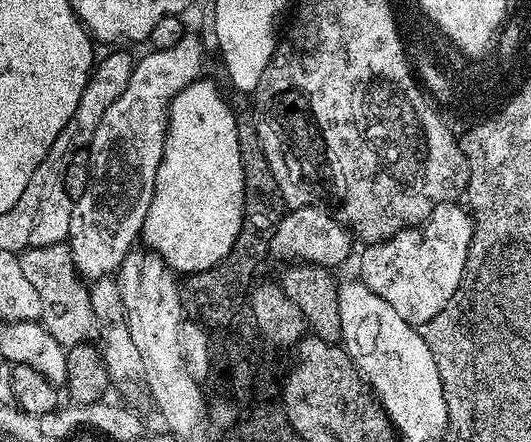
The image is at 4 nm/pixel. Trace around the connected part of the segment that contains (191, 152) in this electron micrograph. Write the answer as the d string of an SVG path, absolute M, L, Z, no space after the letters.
M197 80L182 88L170 104L164 155L162 164L158 164L154 200L150 200L142 231L143 245L180 276L214 269L234 248L234 240L238 240L238 232L244 227L244 169L240 163L237 115L232 114L219 88L204 81Z

